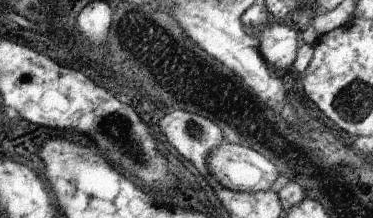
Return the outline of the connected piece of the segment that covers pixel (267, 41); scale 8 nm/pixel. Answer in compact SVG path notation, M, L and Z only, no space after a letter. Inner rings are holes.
M269 18L260 28L258 33L258 52L264 57L264 62L273 67L277 72L292 66L296 60L298 52L298 34L292 30L292 27L279 24L276 19Z

